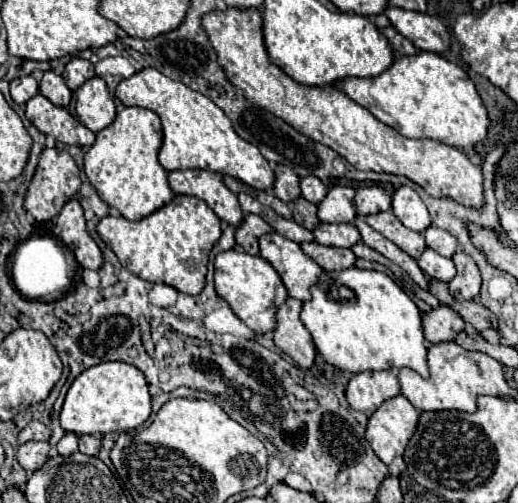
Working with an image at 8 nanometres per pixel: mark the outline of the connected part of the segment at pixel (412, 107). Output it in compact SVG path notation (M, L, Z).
M419 51L415 55L395 57L389 69L385 69L379 77L343 77L343 79L337 79L335 85L343 93L347 93L349 99L369 109L379 121L383 121L385 125L393 127L395 131L411 139L437 139L445 145L463 149L463 147L471 147L479 143L487 135L487 127L489 127L487 111L483 109L483 103L479 101L473 81L467 77L467 73L459 65L449 63L437 53Z

